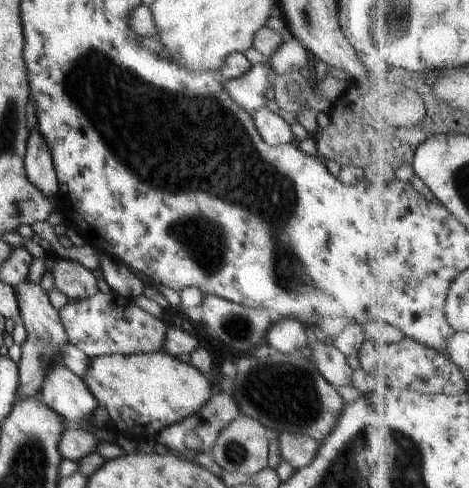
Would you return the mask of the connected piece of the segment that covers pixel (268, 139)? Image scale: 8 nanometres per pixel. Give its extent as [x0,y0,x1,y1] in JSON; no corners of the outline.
[251,107,296,146]

